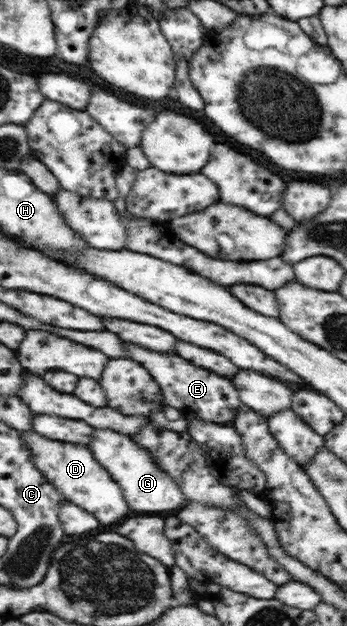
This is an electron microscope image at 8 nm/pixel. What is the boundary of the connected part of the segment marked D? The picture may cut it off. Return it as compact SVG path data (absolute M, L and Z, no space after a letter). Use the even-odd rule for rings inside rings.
M36 430L22 431L27 443L31 444L38 467L45 473L46 478L66 494L69 501L96 515L102 524L108 528L120 525L133 515L124 489L117 483L112 473L106 469L88 446L63 443L40 435Z

